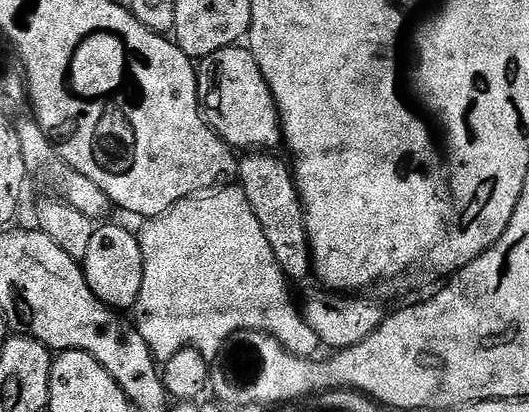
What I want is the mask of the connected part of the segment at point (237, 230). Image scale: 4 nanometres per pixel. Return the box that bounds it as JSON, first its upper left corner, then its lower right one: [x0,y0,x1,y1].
[133,186,321,362]

